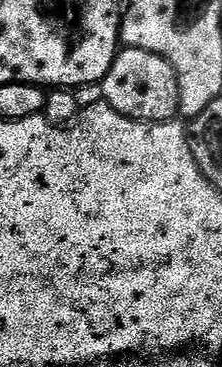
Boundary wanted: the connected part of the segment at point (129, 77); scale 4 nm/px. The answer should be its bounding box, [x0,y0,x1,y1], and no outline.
[103,47,179,123]

